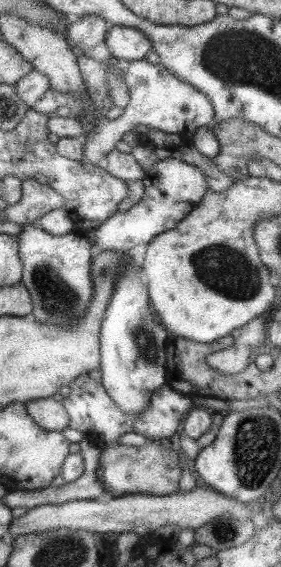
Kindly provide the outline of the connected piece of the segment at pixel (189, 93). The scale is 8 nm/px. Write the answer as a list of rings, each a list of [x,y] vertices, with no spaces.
[[[145,59],[126,63],[123,80],[128,88],[129,102],[121,109],[122,114],[119,117],[104,126],[96,125],[95,128],[84,133],[83,158],[81,159],[84,164],[96,165],[104,155],[115,149],[114,144],[122,140],[125,132],[134,130],[138,124],[168,134],[192,135],[196,128],[213,122],[214,109],[208,98],[192,86],[182,83],[160,64],[152,65]]]

